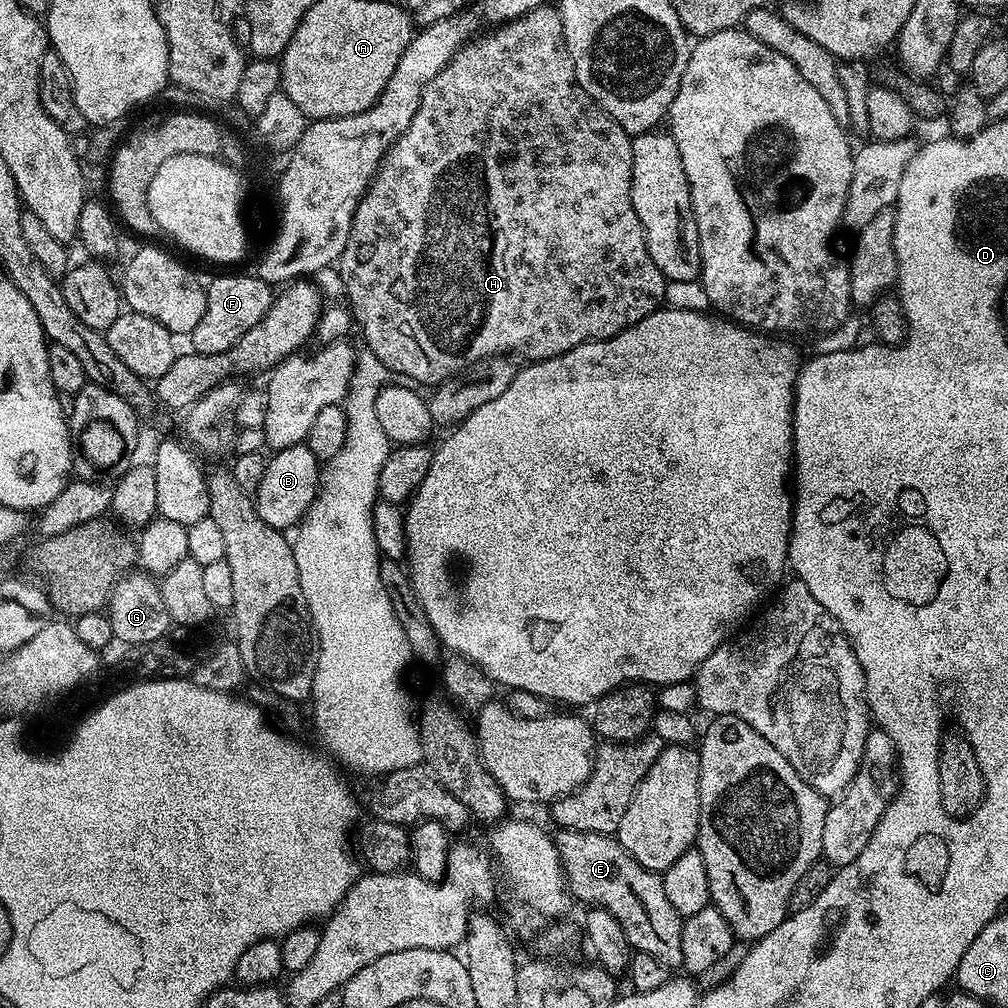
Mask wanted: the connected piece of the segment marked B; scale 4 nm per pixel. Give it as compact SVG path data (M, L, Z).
M307 443L281 448L271 455L266 474L262 474L262 486L258 486L254 494L256 513L262 522L266 522L266 526L281 530L295 529L316 500L322 464L314 454L310 454Z

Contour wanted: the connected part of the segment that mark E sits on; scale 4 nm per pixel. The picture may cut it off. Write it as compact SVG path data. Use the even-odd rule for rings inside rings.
M560 830L554 839L569 893L575 899L577 896L585 900L585 905L604 908L614 914L635 951L650 954L650 958L666 970L679 969L682 965L684 920L678 910L670 906L666 890L662 890L661 873L646 870L634 862L632 855L611 835Z

